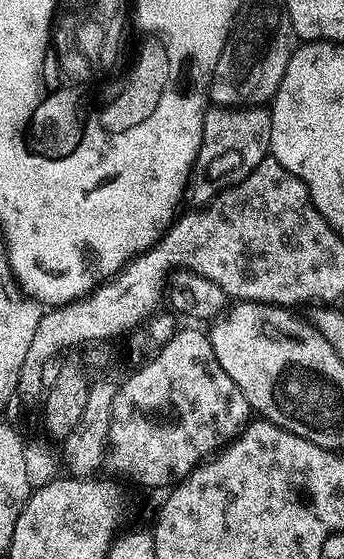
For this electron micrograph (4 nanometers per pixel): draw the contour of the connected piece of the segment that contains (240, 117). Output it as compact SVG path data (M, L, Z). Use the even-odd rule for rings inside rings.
M219 105L209 106L204 113L204 128L202 129L202 141L196 154L196 165L190 180L190 199L192 195L193 204L203 205L209 203L220 191L228 187L238 185L263 159L270 155L270 125L272 124L272 113L267 106L257 105L255 107L221 107Z

